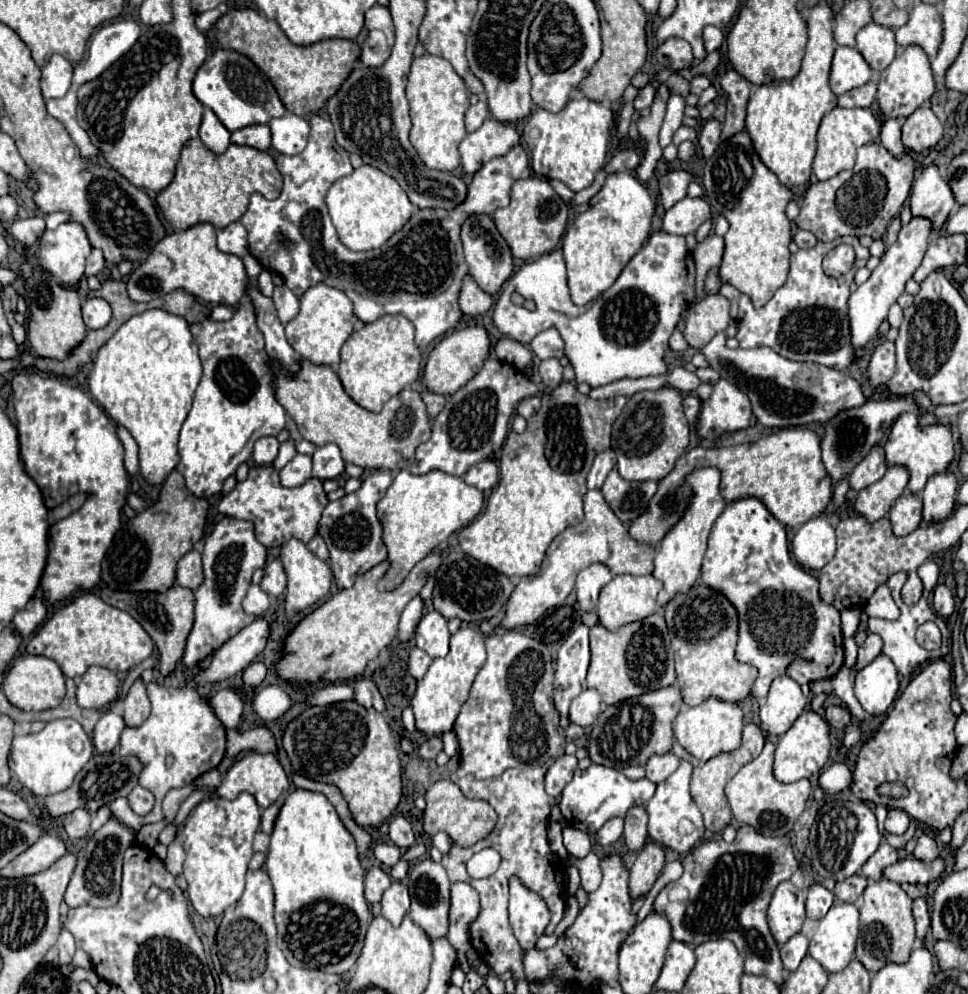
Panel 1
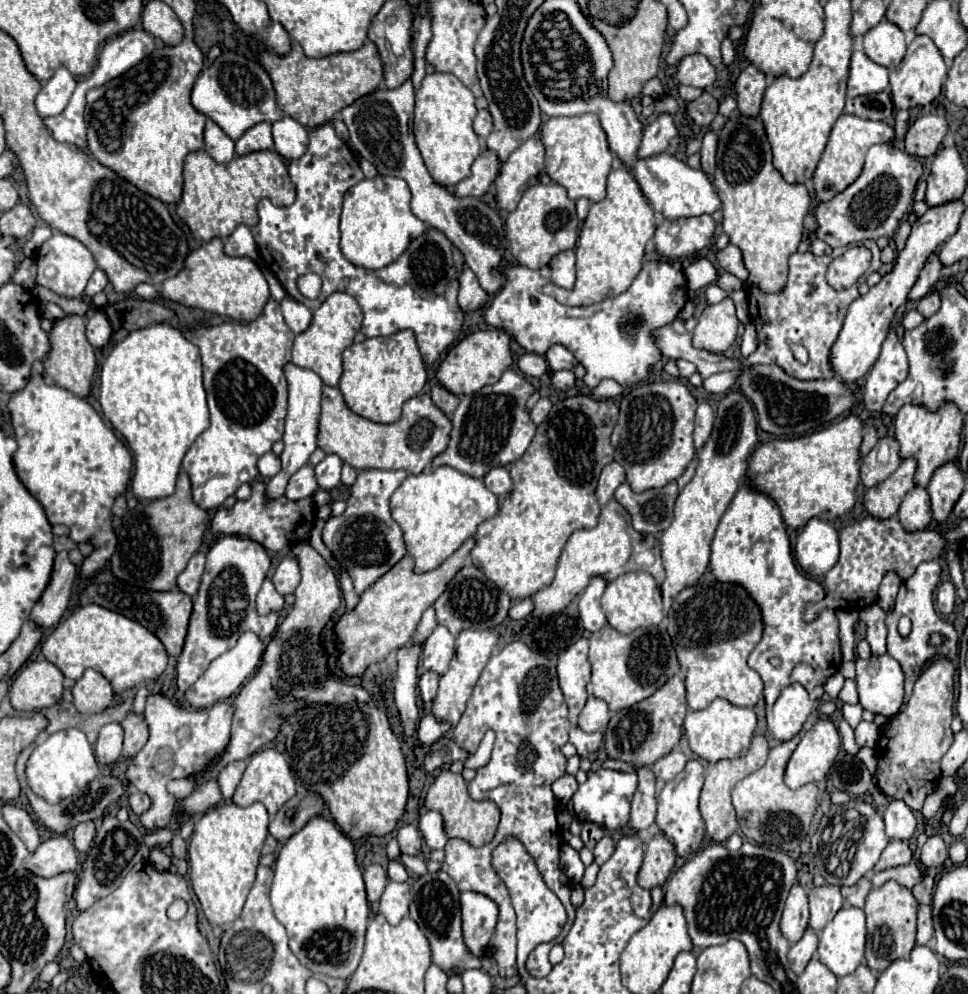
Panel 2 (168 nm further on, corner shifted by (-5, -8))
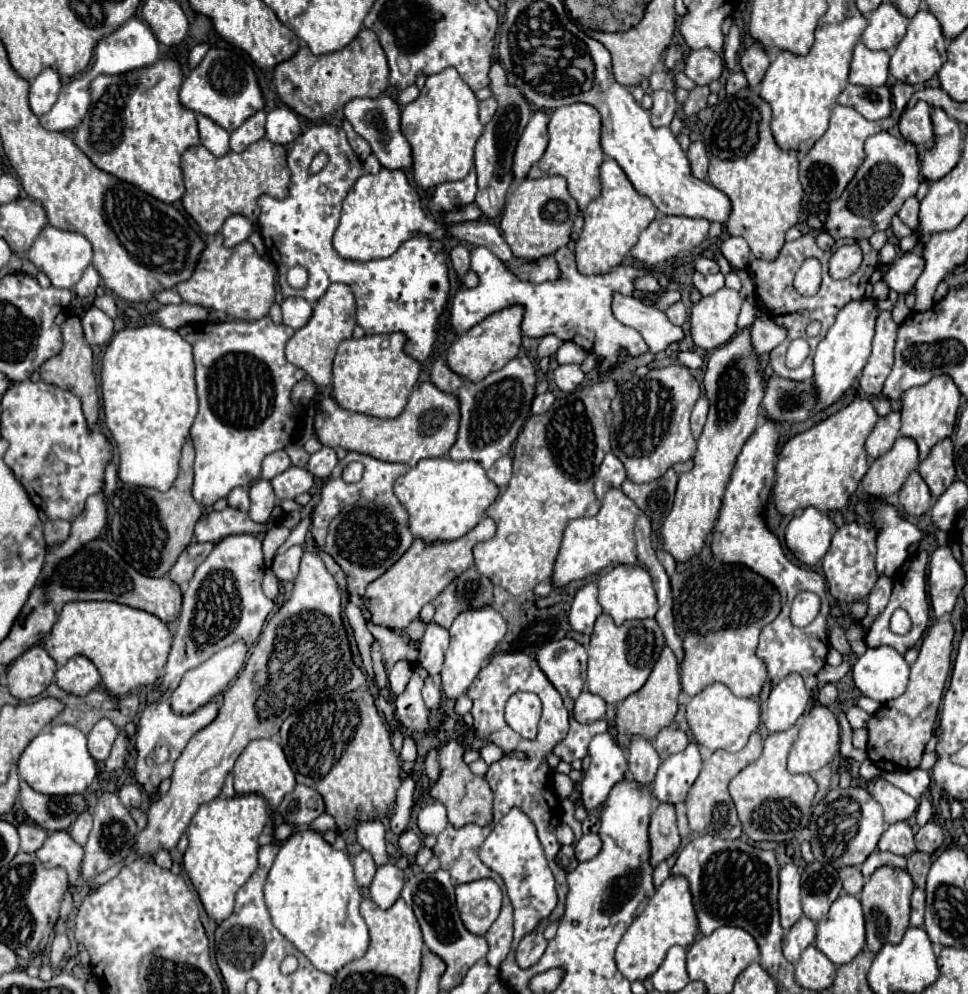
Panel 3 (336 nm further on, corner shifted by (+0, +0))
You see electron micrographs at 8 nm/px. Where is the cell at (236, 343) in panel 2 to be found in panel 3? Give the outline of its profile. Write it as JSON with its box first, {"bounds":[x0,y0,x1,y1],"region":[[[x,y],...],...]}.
{"bounds":[177,316,307,506],"region":[[[269,316],[255,322],[193,322],[179,328],[177,332],[193,346],[199,396],[199,414],[191,426],[191,438],[197,452],[193,498],[203,506],[213,506],[233,488],[249,488],[261,476],[263,458],[295,442],[299,430],[299,410],[291,398],[291,392],[297,382],[307,378],[307,374],[285,358],[285,344],[293,336],[293,328],[285,324],[273,324]]]}

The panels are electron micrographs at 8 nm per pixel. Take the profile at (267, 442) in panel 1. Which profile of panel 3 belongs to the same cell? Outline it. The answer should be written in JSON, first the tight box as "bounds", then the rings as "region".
{"bounds":[261,450,291,480],"region":[[[283,450],[273,452],[271,456],[265,456],[265,460],[263,460],[261,478],[263,478],[263,480],[271,480],[271,478],[275,478],[277,474],[285,472],[287,468],[291,468],[291,458],[287,456],[287,452],[283,452]]]}

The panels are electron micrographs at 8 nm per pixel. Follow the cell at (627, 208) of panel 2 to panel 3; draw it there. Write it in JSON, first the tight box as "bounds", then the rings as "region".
{"bounds":[575,158,657,274],"region":[[[605,158],[601,164],[601,186],[599,198],[591,200],[585,210],[585,226],[575,246],[577,270],[581,274],[607,274],[609,268],[619,266],[631,250],[631,244],[639,238],[639,232],[643,232],[657,214],[655,204],[633,188],[613,158]]]}

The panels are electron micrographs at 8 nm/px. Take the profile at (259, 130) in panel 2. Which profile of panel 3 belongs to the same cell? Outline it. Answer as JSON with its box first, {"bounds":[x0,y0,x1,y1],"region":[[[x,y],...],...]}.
{"bounds":[231,110,265,152],"region":[[[259,110],[249,120],[245,120],[237,130],[231,132],[231,150],[243,152],[249,144],[261,140],[265,136],[265,112]]]}

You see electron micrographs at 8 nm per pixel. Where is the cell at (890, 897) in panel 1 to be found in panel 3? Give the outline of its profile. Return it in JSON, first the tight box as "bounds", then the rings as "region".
{"bounds":[861,866,913,952],"region":[[[881,866],[871,878],[865,882],[861,892],[861,904],[865,912],[865,928],[867,928],[867,948],[871,952],[879,952],[883,944],[895,944],[895,940],[903,938],[903,932],[909,928],[909,900],[913,892],[913,880],[907,870]]]}

